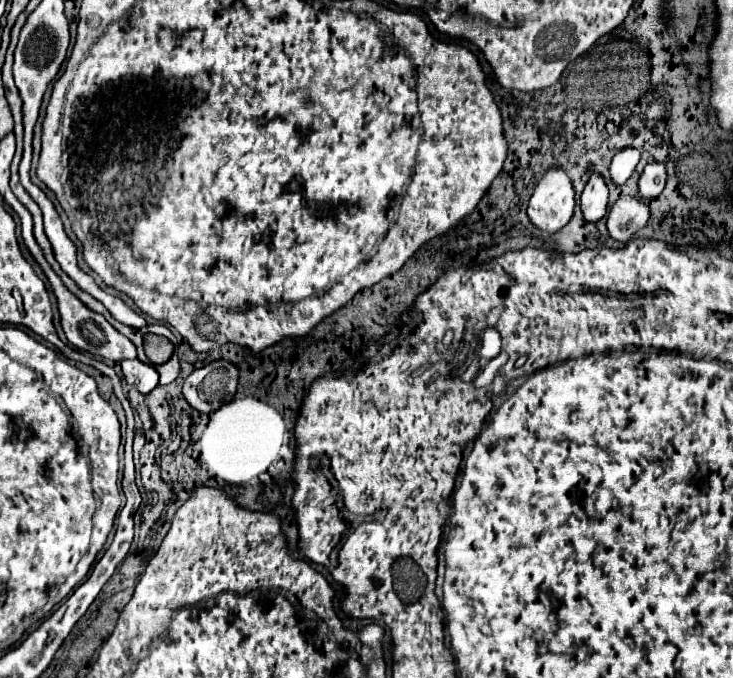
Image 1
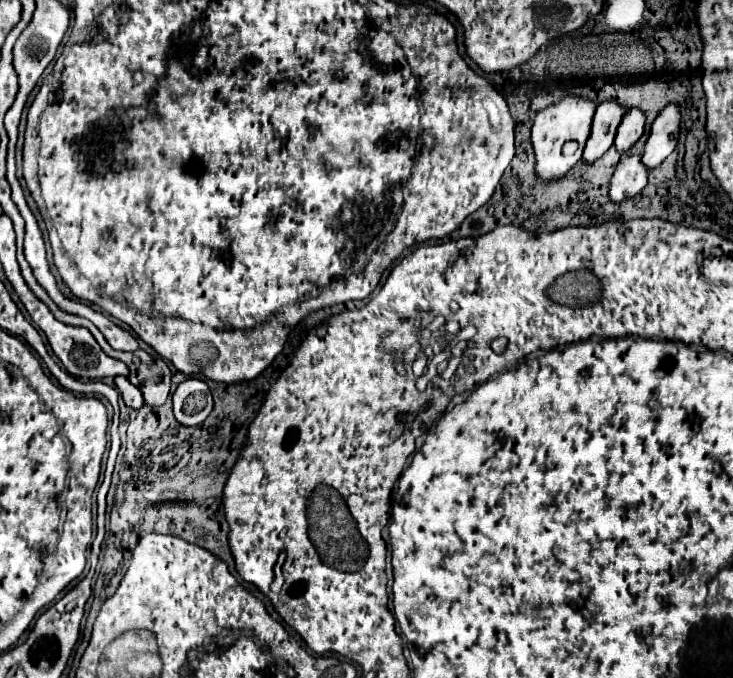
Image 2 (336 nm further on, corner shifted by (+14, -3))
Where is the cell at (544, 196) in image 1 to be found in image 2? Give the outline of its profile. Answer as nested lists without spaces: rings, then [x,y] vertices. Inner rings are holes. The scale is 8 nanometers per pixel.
[[[568,96],[536,114],[534,126],[532,126],[532,146],[534,146],[534,156],[536,156],[534,170],[538,178],[542,178],[546,184],[564,178],[574,168],[574,164],[582,158],[584,144],[590,136],[594,110],[596,110],[594,102]]]

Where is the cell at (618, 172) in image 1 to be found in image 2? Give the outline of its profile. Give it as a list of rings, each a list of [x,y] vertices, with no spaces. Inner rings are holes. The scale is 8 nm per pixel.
[[[630,108],[628,114],[624,114],[624,118],[622,118],[620,126],[618,126],[616,140],[614,140],[616,150],[620,154],[628,152],[638,142],[638,138],[642,134],[644,134],[644,114],[638,108]]]

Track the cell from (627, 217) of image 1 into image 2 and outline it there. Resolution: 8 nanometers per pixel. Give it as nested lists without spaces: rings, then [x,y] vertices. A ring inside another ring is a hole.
[[[624,154],[610,182],[610,200],[614,204],[620,204],[624,200],[638,196],[646,186],[646,178],[648,178],[648,170],[644,170],[644,164],[640,162],[640,154]]]

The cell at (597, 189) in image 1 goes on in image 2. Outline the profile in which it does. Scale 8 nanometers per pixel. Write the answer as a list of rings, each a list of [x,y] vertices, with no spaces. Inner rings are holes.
[[[612,100],[598,104],[594,122],[592,122],[592,134],[590,134],[584,154],[582,154],[584,164],[594,164],[598,158],[602,158],[608,152],[608,148],[614,144],[614,134],[616,134],[616,128],[618,128],[624,112],[626,112],[626,108]]]

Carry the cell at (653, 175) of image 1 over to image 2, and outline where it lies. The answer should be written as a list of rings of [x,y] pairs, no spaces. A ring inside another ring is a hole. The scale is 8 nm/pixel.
[[[676,104],[666,106],[654,120],[642,154],[642,164],[648,170],[660,166],[668,158],[668,154],[672,154],[672,150],[676,148],[680,130],[678,124],[680,124],[680,108]]]

